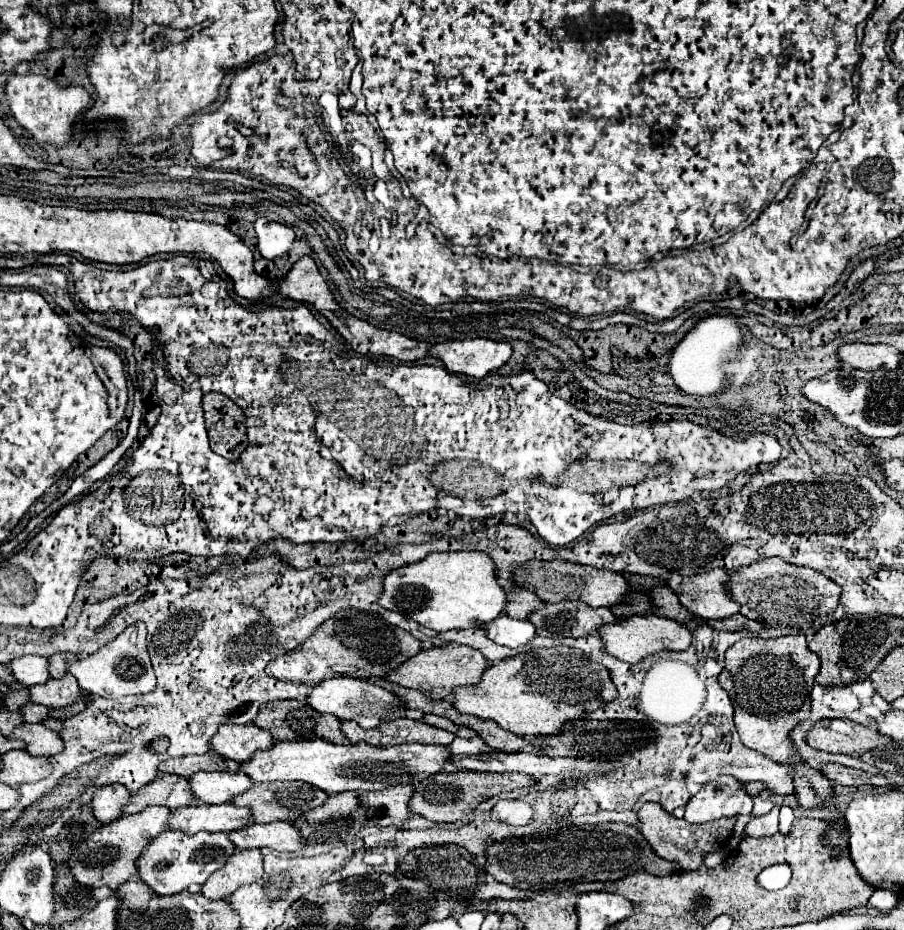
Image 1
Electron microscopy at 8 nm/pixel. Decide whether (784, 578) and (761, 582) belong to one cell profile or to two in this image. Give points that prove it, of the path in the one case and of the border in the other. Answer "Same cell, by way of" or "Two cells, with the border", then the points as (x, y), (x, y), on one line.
Same cell, by way of (772, 581)

